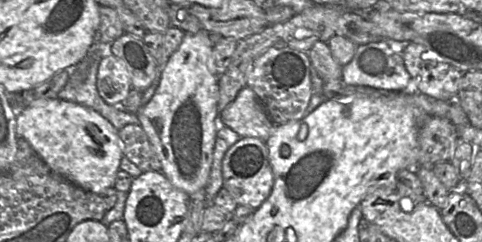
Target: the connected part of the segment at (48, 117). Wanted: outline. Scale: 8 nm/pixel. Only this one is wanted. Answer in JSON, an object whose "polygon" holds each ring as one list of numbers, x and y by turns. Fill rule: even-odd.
{"polygon":[[60,98,36,99,16,115,16,134,17,138,25,139,55,173,82,189,102,195,114,187,123,157,120,138,118,130,95,110]]}

